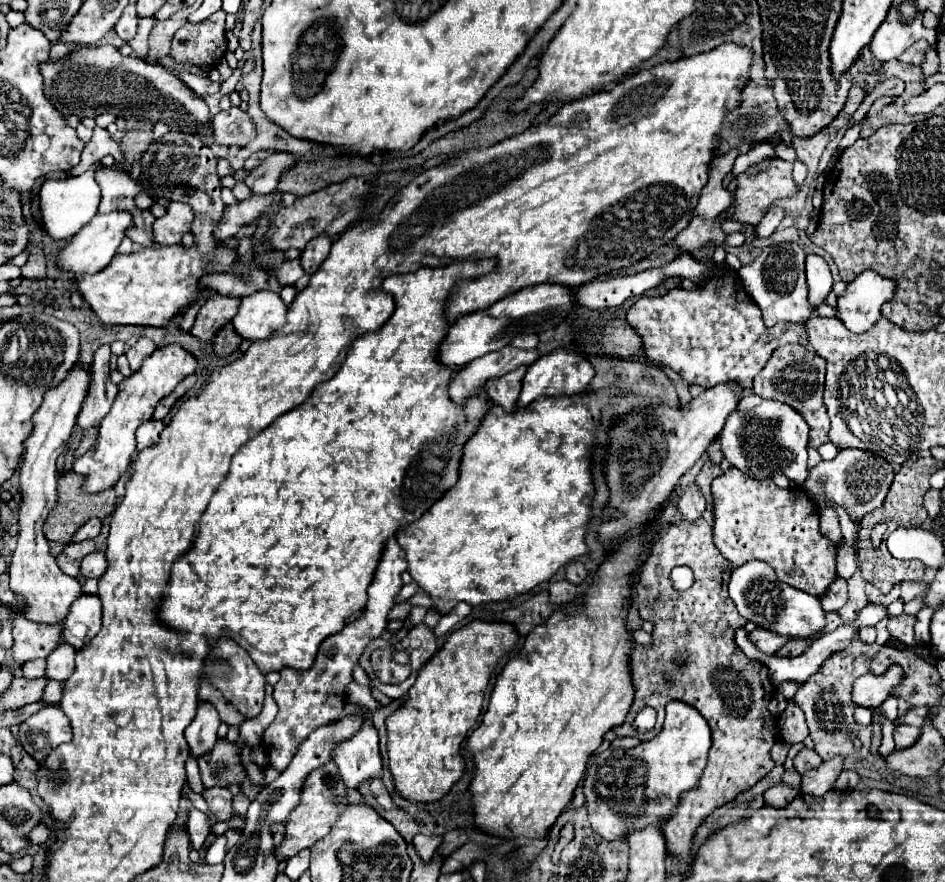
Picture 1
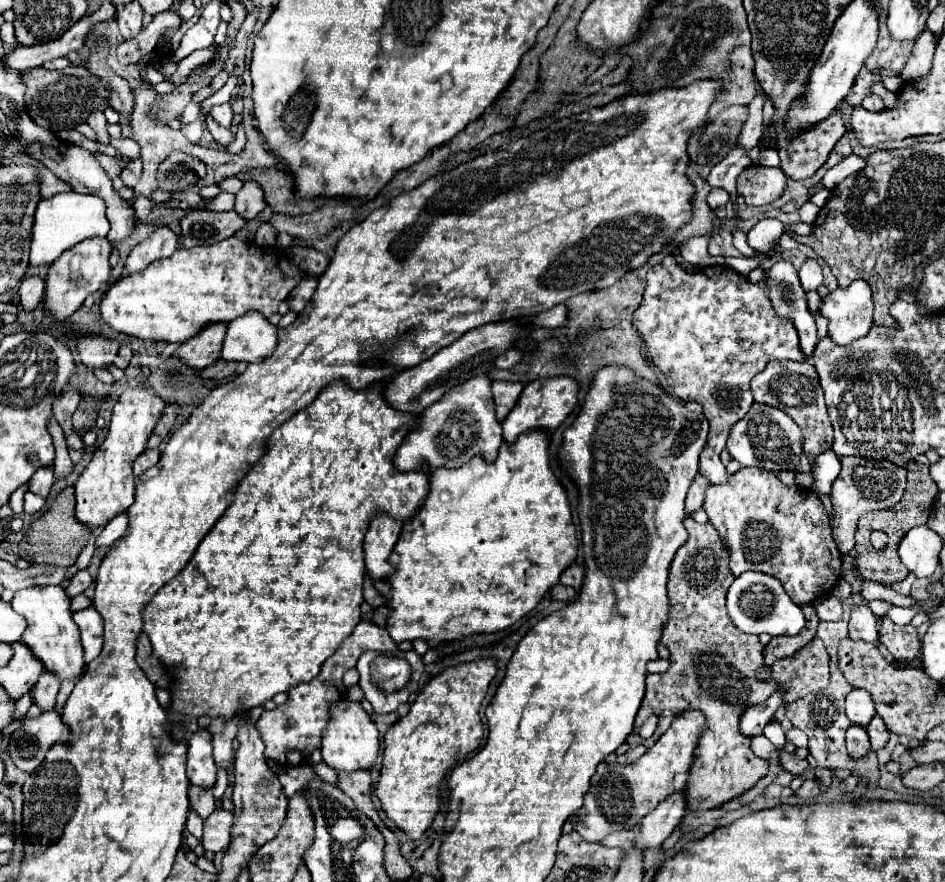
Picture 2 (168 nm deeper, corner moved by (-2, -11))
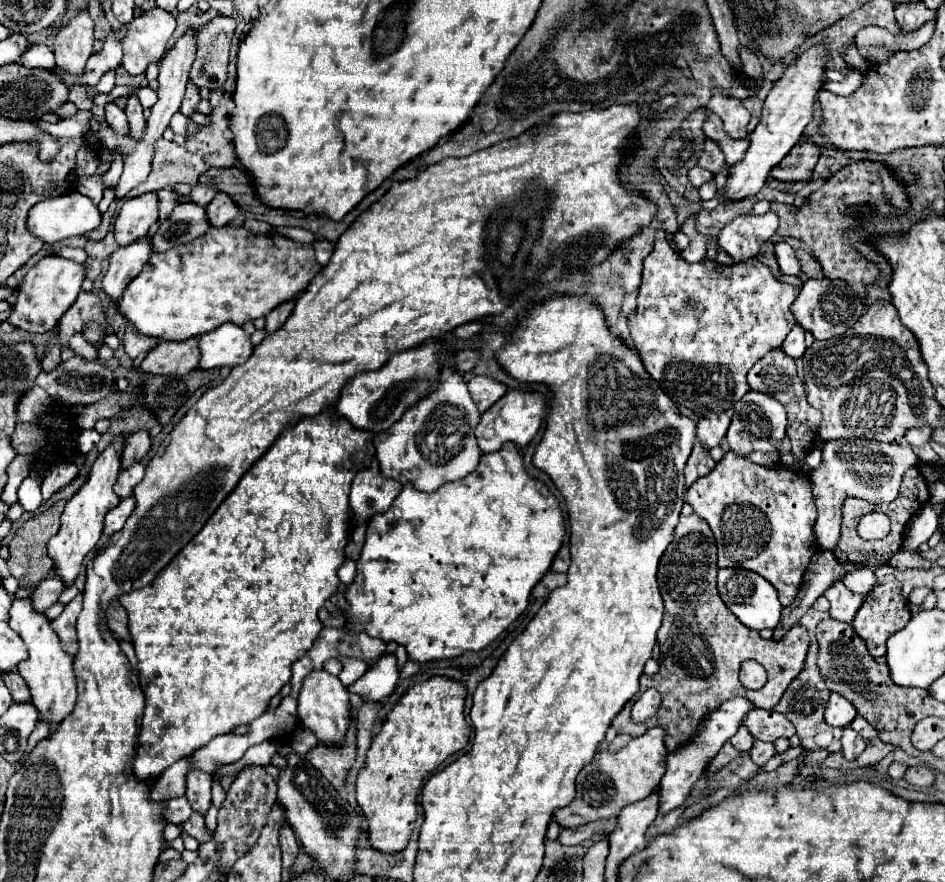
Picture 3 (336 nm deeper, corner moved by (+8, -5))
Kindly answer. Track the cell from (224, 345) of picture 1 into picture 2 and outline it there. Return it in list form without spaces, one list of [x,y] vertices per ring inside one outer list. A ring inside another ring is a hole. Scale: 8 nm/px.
[[[215,361],[213,365],[209,365],[207,369],[199,371],[197,377],[201,379],[215,379],[215,381],[221,381],[221,379],[229,379],[235,375],[235,369],[237,369],[237,363],[231,363],[231,361]]]

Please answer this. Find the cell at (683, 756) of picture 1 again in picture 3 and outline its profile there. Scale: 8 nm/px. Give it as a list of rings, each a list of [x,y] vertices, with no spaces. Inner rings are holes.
[[[651,727],[645,735],[629,741],[627,747],[617,753],[597,751],[593,761],[583,767],[577,775],[577,797],[567,805],[555,811],[555,821],[561,827],[579,827],[599,819],[611,819],[621,813],[621,809],[629,803],[641,801],[649,797],[659,787],[659,781],[665,773],[665,735],[663,727]]]

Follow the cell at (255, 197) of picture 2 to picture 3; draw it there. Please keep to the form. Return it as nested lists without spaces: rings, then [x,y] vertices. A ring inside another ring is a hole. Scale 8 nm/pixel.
[[[219,193],[209,205],[207,205],[207,213],[209,213],[209,221],[215,227],[223,227],[229,221],[233,221],[239,213],[239,207],[235,205],[235,201],[231,197],[225,197],[225,193]]]

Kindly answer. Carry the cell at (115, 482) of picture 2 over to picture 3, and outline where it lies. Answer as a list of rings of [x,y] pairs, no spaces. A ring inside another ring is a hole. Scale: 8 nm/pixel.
[[[117,433],[113,437],[113,441],[105,447],[105,451],[91,465],[89,475],[87,475],[87,481],[67,501],[65,511],[61,513],[61,529],[59,529],[59,533],[47,545],[49,557],[53,557],[53,561],[55,561],[55,571],[57,571],[59,577],[65,577],[65,585],[67,587],[73,585],[75,577],[79,575],[79,569],[81,569],[81,563],[83,563],[85,555],[99,541],[105,513],[109,509],[113,509],[113,505],[119,503],[119,497],[113,491],[113,485],[115,485],[117,473],[121,471],[121,453],[123,453],[123,449],[125,449],[125,435],[123,433]]]

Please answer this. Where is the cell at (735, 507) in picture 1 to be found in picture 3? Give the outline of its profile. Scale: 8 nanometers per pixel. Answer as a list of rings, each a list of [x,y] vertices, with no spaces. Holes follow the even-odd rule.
[[[729,451],[709,475],[687,489],[685,503],[709,523],[719,547],[719,567],[755,571],[777,589],[781,605],[793,601],[815,547],[819,549],[813,533],[817,507],[807,475],[793,473],[785,465],[763,467]]]

